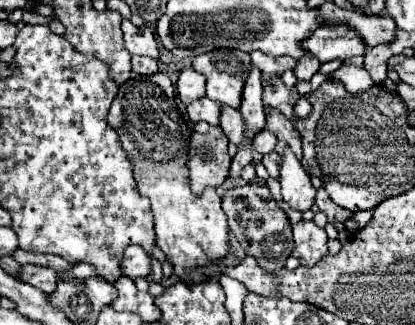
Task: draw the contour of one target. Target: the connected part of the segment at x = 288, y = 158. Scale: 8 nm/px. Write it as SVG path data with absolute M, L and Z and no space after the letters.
M284 150L284 162L280 168L280 184L282 184L282 200L298 212L306 212L314 206L314 186L310 184L310 176L302 168L300 160L294 158L292 150Z

